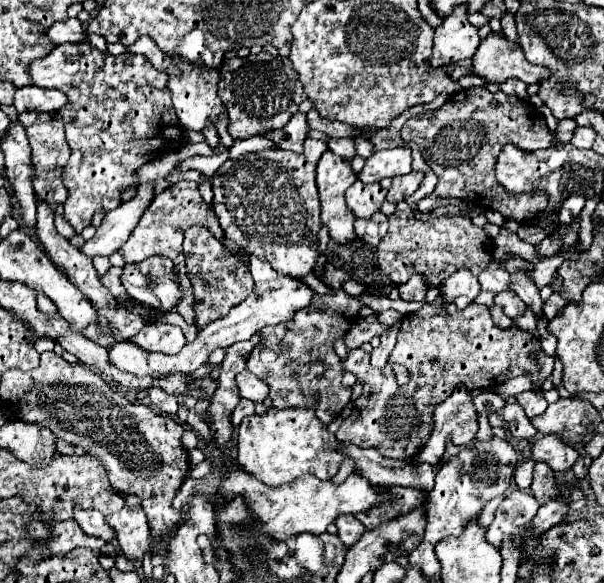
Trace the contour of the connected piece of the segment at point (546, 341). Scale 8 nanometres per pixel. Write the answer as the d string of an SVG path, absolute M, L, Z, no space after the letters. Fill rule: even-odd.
M538 322L538 332L540 332L540 338L542 338L542 350L548 356L554 356L556 354L556 338L554 338L554 334L550 334L546 330L546 322Z

